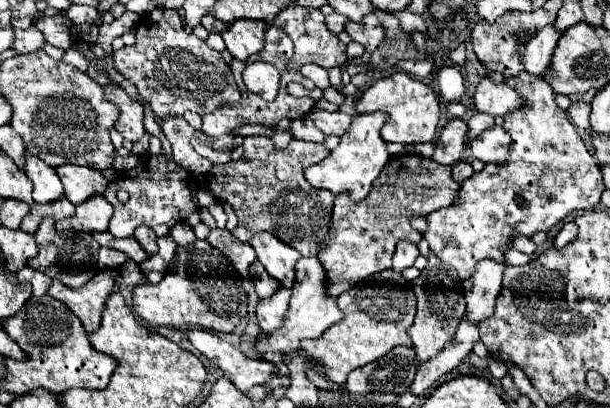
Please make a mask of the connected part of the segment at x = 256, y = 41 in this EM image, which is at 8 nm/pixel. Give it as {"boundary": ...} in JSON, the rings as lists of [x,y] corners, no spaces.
{"boundary":[[[235,20],[229,24],[229,30],[223,32],[227,50],[237,60],[247,60],[263,48],[263,28],[267,24],[259,20]]]}

